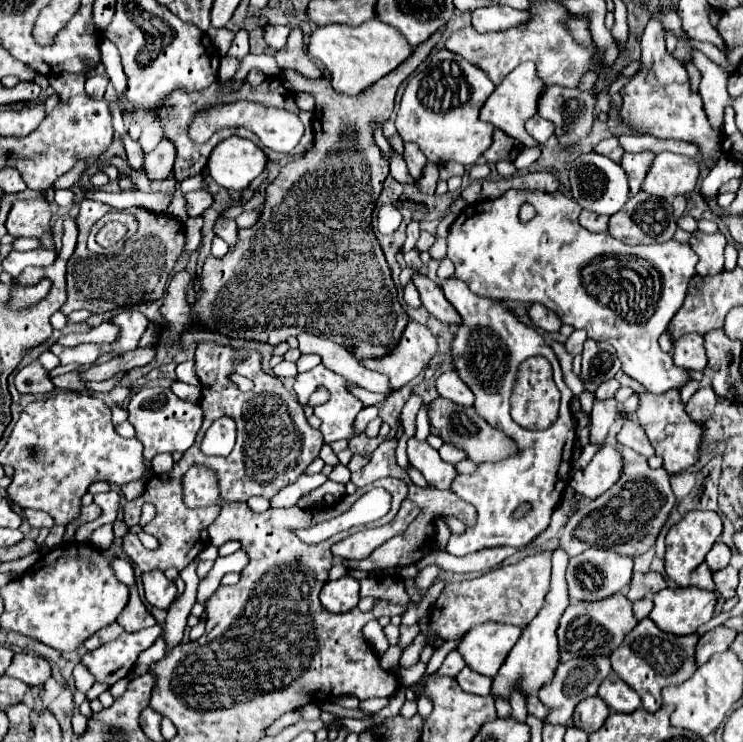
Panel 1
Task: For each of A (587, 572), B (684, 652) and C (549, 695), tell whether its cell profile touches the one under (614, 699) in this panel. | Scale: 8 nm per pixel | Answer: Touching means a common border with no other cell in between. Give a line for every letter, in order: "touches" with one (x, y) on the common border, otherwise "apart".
A: apart
B: touches (628, 686)
C: touches (602, 681)

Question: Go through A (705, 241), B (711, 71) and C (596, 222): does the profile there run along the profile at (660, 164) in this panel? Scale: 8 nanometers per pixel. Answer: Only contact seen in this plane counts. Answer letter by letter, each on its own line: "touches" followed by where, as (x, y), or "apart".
A: apart
B: apart
C: apart

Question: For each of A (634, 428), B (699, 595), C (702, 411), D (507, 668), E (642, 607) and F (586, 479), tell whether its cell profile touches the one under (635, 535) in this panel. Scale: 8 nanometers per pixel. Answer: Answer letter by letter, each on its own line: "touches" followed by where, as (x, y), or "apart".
A: touches (632, 450)
B: apart
C: apart
D: touches (564, 550)
E: apart
F: touches (618, 479)

